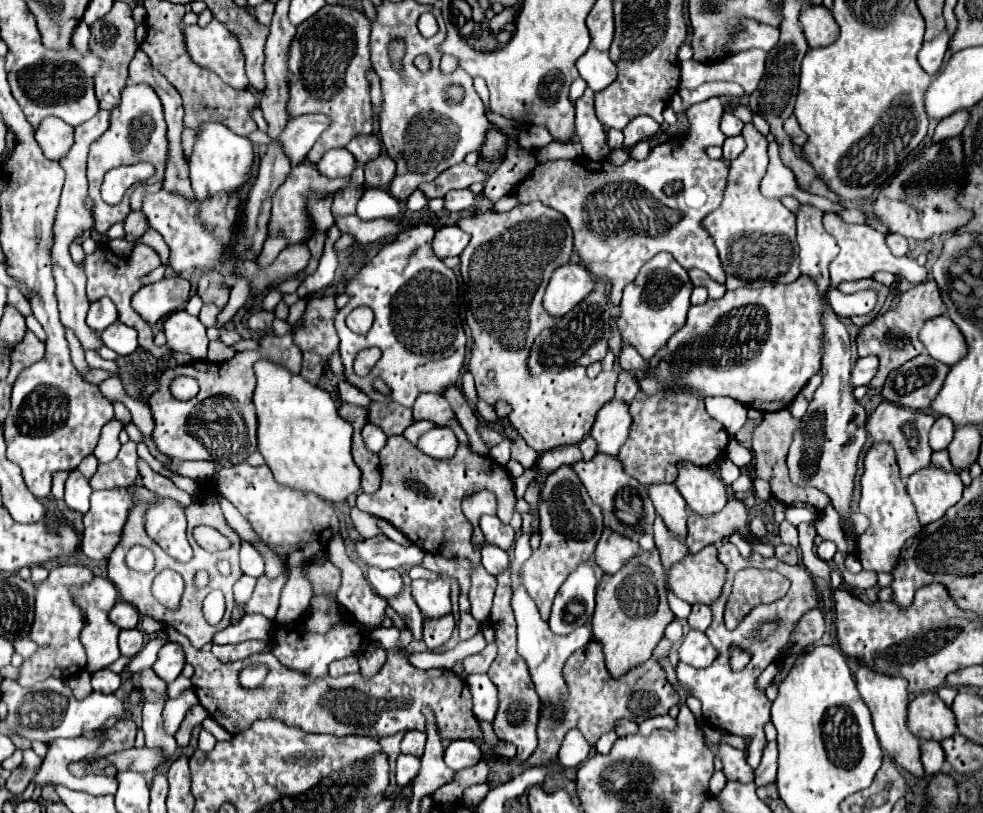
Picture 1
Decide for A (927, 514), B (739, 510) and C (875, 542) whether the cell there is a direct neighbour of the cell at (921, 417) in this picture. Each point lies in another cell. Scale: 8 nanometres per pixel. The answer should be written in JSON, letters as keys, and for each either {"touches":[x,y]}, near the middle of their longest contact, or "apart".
{"A":{"touches":[917,470]},"B":"apart","C":{"touches":[895,457]}}

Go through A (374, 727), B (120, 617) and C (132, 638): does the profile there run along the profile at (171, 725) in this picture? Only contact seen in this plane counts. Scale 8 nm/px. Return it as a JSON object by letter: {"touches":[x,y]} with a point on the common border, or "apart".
{"A":{"touches":[195,692]},"B":"apart","C":"apart"}

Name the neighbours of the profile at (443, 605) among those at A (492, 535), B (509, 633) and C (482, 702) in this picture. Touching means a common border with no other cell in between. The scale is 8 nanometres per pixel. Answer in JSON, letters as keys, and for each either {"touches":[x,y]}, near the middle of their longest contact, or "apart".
{"A":"apart","B":"apart","C":"apart"}

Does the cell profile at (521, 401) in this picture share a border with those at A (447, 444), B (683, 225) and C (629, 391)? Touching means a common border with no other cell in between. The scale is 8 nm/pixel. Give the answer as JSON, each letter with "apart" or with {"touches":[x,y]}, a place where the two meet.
{"A":"apart","B":{"touches":[557,211]},"C":{"touches":[616,383]}}

